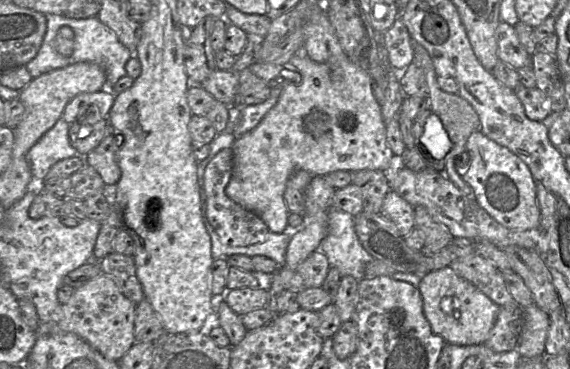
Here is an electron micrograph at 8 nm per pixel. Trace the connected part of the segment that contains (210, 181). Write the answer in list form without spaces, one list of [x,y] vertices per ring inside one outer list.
[[[225,148],[218,152],[205,169],[205,215],[219,237],[219,240],[231,247],[254,245],[264,241],[269,232],[264,221],[254,212],[249,211],[235,203],[226,194],[226,187],[233,174],[233,151]]]

